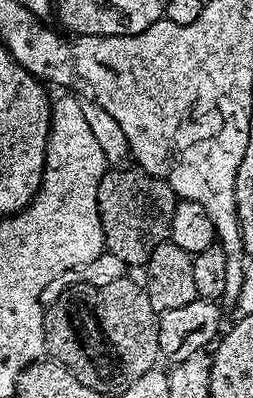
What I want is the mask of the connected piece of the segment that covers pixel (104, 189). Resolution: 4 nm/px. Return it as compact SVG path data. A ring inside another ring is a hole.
M128 166L105 170L102 181L98 184L96 208L104 234L105 252L118 257L118 261L129 268L143 268L150 253L154 253L158 245L169 242L178 197L164 180L153 179L145 171Z

